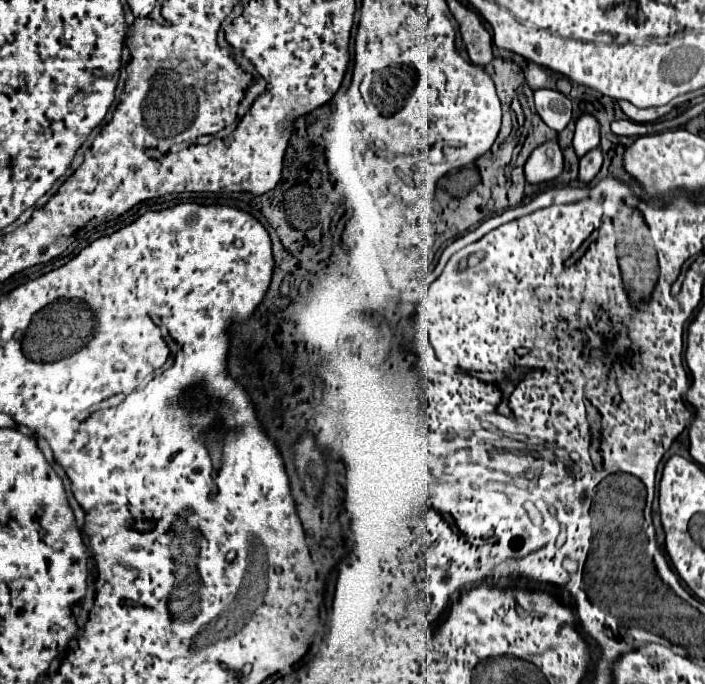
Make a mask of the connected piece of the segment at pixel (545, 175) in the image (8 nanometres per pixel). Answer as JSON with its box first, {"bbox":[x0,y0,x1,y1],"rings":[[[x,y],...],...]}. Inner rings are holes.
{"bbox":[525,141,563,183],"rings":[[[547,141],[539,145],[525,163],[525,177],[529,183],[543,183],[555,179],[563,171],[563,155],[557,141]],[[547,149],[553,151],[553,157],[547,155]]]}

